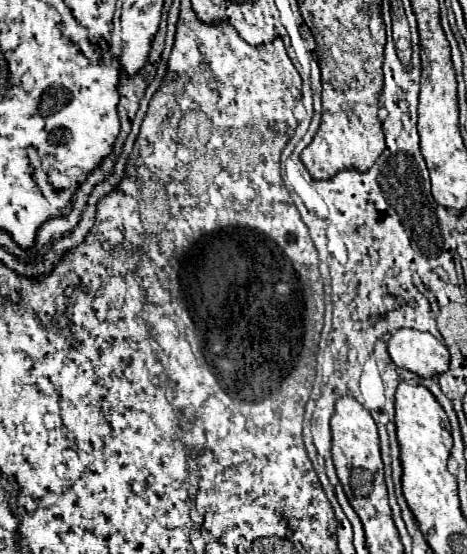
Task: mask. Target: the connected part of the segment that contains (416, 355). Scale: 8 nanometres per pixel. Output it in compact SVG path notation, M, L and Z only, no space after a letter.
M400 328L388 342L392 362L422 378L430 378L448 368L448 350L430 332Z

